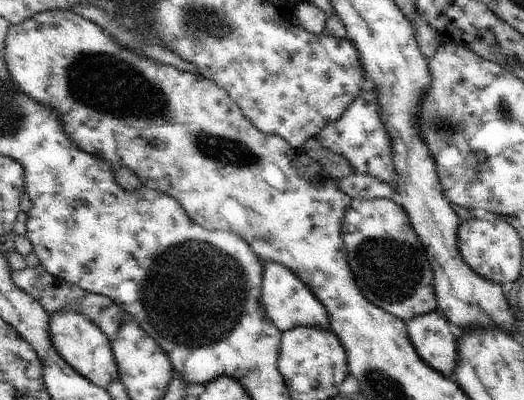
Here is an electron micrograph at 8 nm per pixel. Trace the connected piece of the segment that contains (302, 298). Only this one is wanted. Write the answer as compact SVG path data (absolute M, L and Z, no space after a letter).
M273 261L263 262L264 273L261 285L262 307L268 319L281 331L296 327L311 327L320 331L330 330L330 317L319 299L284 265Z

